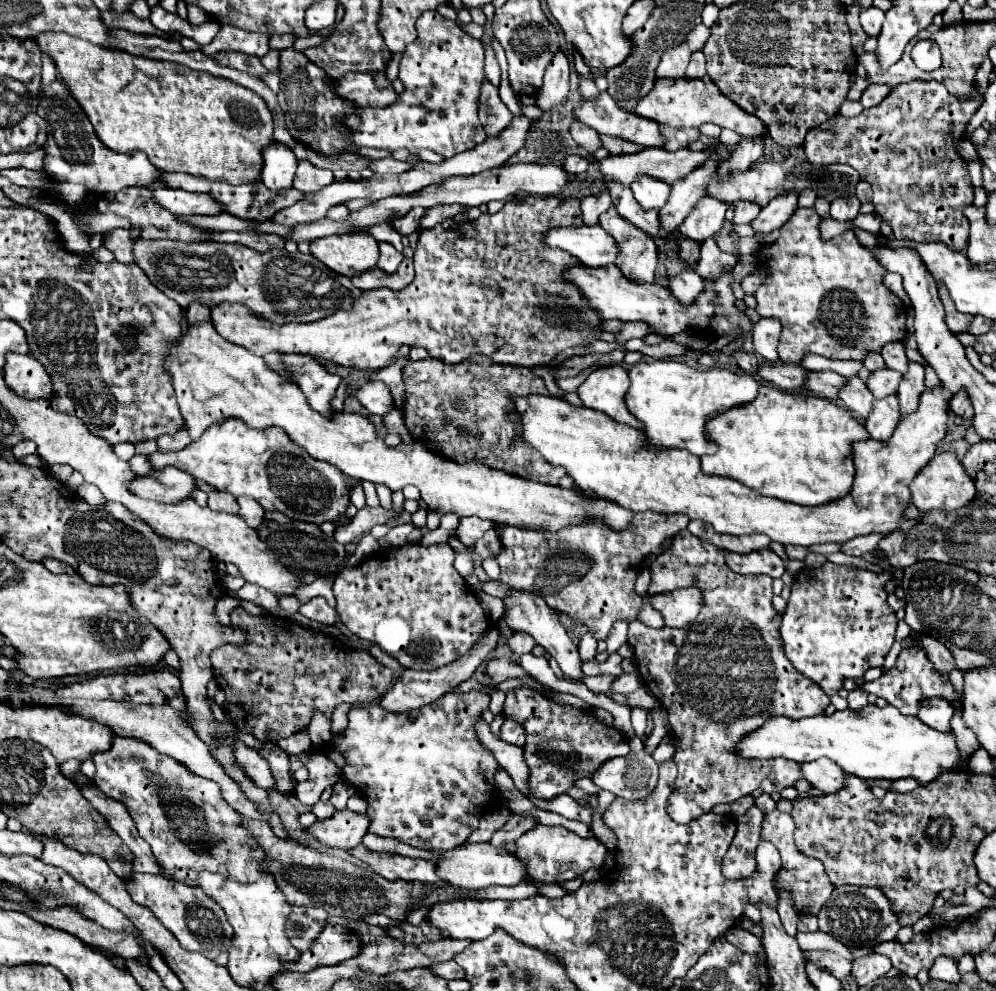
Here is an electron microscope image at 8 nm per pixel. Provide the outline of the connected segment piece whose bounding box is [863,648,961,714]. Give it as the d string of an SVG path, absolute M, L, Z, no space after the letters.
M919 648L901 650L897 664L891 670L887 670L879 680L865 682L863 688L865 692L873 692L875 696L885 698L891 706L897 706L899 712L903 714L917 714L919 702L925 698L943 698L947 702L961 700L961 692L957 692L949 680L941 680L939 672L933 668L933 662L929 660L929 656L925 656L925 650Z

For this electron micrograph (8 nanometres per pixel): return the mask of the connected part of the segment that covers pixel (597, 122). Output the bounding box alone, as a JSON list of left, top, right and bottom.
[573,92,663,148]

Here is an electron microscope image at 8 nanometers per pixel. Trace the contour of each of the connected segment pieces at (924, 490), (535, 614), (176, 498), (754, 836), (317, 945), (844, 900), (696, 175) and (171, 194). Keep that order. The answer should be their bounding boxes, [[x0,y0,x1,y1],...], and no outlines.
[[909,450,975,512],[503,588,583,680],[133,468,195,504],[723,806,763,878],[285,924,361,972],[819,886,899,948],[659,160,715,234],[153,188,221,216]]

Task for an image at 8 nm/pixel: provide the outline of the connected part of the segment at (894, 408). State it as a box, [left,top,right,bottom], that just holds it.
[865,396,899,440]

